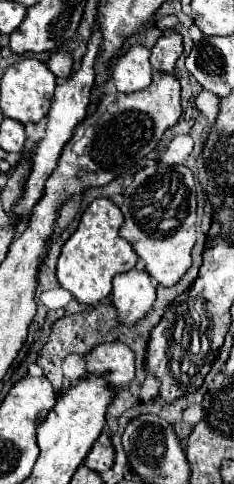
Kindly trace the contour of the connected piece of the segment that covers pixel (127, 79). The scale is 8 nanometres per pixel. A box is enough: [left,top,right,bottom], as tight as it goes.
[111,45,151,93]

